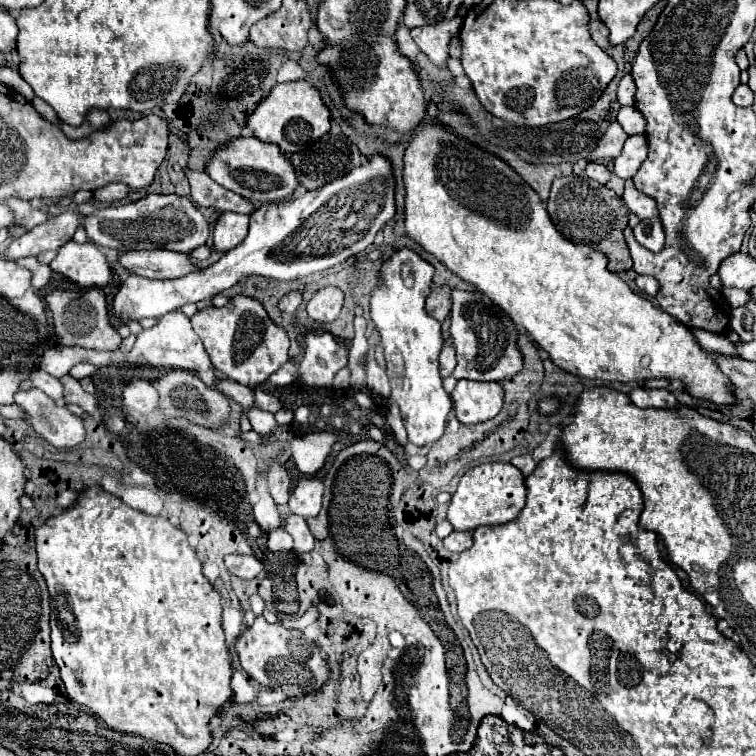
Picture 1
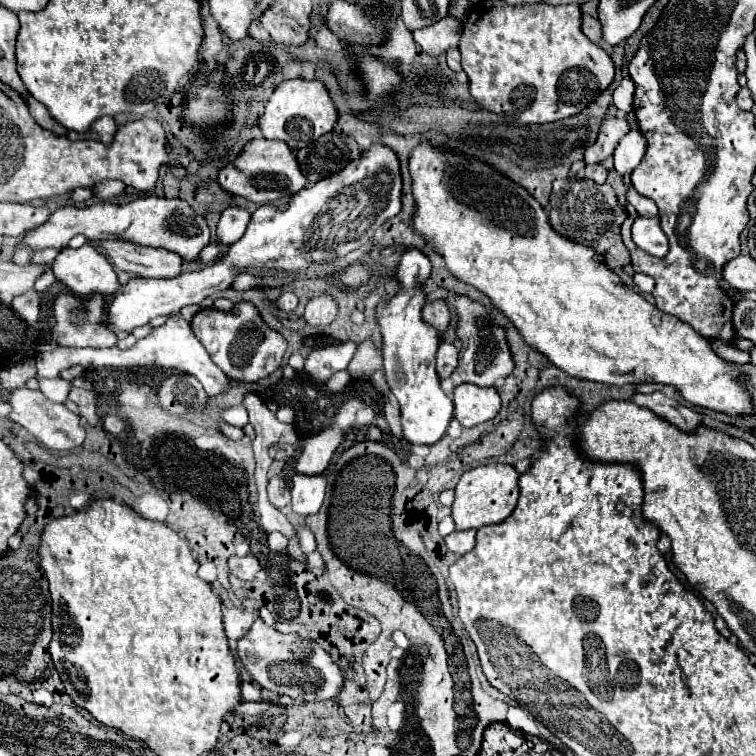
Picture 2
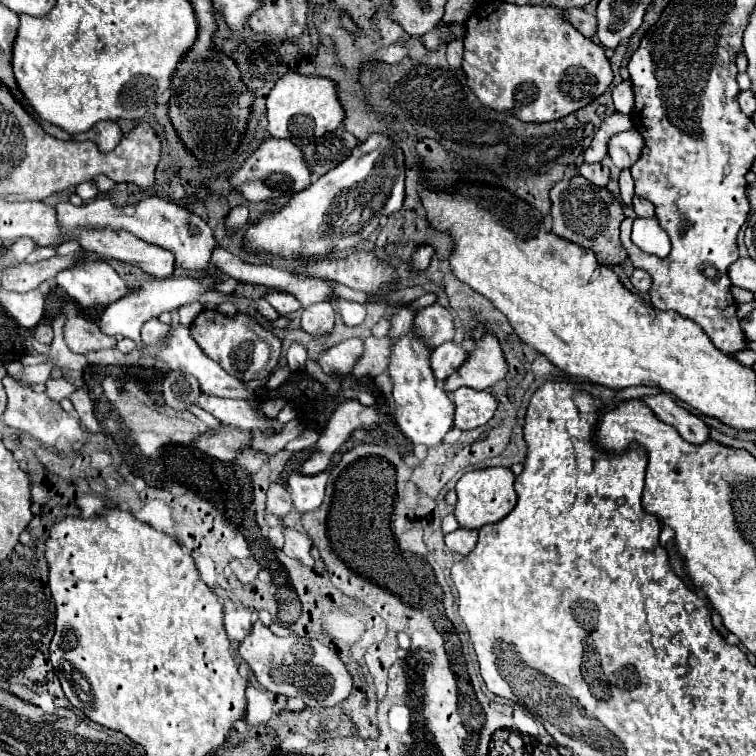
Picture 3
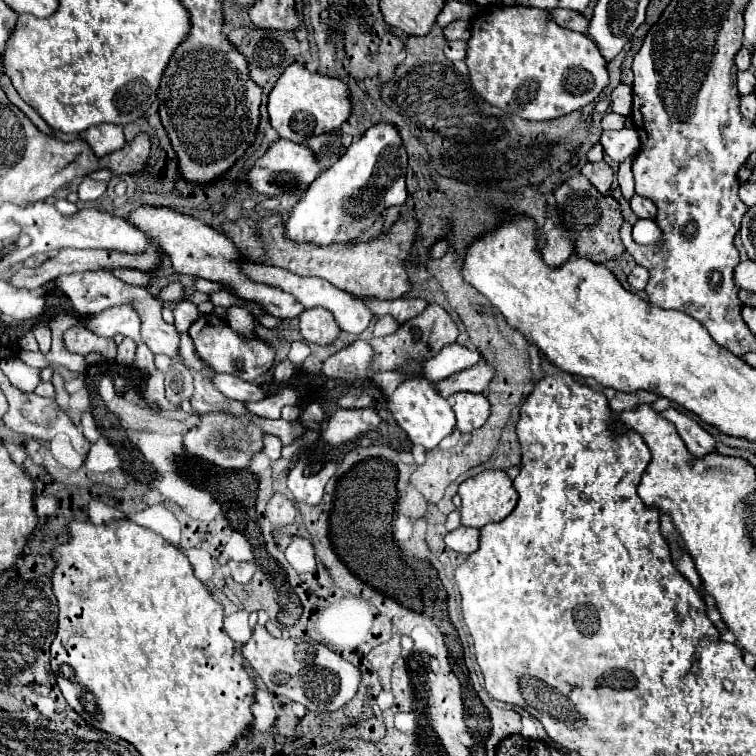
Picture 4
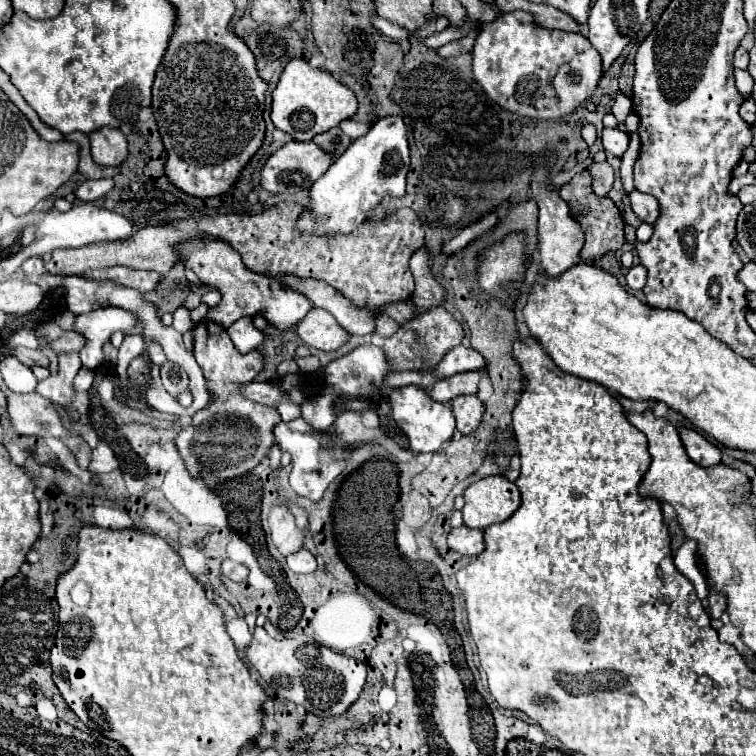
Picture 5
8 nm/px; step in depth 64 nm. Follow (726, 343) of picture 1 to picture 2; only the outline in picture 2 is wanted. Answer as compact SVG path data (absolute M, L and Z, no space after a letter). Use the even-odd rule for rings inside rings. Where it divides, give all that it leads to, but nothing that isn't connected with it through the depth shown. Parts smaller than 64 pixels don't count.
M710 340L710 342L712 342L712 348L718 352L718 356L722 356L724 360L734 362L734 364L738 364L738 366L750 362L750 354L748 354L748 352L742 352L742 350L738 350L736 346L724 346L722 342L716 342L716 340Z

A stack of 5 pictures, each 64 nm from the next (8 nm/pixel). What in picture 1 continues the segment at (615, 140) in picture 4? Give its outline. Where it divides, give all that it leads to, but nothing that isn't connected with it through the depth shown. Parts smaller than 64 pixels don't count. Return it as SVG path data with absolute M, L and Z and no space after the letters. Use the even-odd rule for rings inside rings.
M644 134L628 136L628 140L622 146L622 152L614 160L614 174L620 176L622 180L632 178L638 172L640 164L646 160L646 154L648 154L646 136Z

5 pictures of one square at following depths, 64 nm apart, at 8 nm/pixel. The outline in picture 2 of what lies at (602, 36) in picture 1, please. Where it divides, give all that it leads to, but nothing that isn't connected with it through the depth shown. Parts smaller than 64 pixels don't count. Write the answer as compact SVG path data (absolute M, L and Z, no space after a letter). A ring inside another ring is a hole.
M588 14L582 16L582 32L584 32L594 44L598 44L600 38L602 38L602 26L600 26L600 22L598 22L596 18L588 16Z

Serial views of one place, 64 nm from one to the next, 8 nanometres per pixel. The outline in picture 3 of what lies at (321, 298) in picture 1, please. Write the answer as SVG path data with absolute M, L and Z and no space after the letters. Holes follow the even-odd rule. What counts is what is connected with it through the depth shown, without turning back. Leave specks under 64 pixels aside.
M318 302L302 310L302 330L312 336L326 336L334 328L334 308L328 302Z

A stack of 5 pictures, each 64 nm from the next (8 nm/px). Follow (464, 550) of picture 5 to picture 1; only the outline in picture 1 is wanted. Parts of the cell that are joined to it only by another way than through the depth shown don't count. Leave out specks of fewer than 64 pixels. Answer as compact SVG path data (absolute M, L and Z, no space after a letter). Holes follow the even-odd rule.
M452 532L450 536L444 538L444 546L450 550L450 552L464 552L472 546L472 532Z

